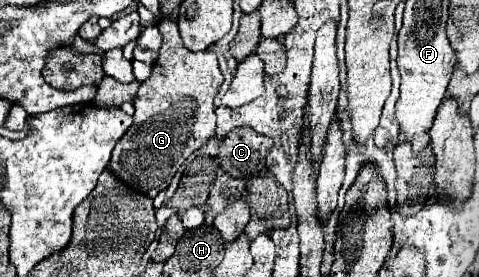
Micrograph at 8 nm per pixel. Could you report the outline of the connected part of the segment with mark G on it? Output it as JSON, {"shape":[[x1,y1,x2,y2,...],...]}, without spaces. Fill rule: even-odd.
{"shape":[[169,17,159,21,163,45,153,63,153,73,135,95,133,125,117,141,109,169,131,189,155,197,167,189,181,163,215,135,213,99,223,83,223,73,213,51,189,51,181,43,177,23]]}

